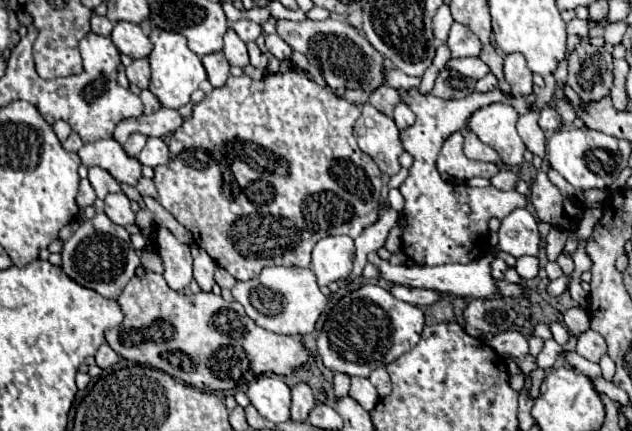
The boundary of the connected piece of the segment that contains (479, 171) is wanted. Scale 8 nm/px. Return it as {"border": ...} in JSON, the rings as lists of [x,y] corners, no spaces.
{"border":[[[453,133],[445,143],[437,159],[437,169],[439,173],[447,173],[457,181],[465,181],[471,177],[485,177],[491,179],[501,171],[499,165],[495,163],[481,163],[467,159],[463,153],[463,135]]]}

